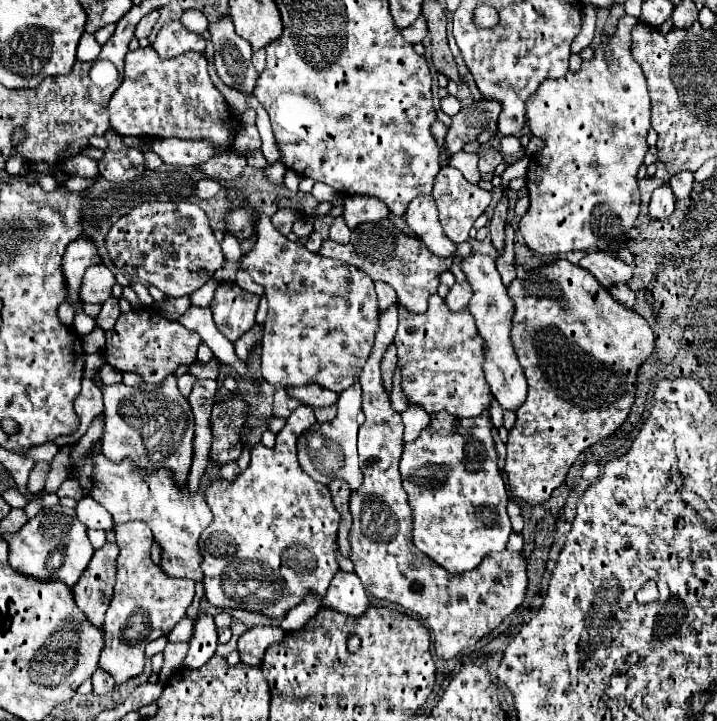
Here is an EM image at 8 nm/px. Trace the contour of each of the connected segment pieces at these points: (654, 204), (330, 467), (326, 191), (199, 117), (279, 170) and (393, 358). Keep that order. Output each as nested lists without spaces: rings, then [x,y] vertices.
[[[661,185],[653,191],[651,203],[649,203],[649,215],[655,219],[667,219],[673,213],[675,197],[669,185]]]
[[[355,383],[355,391],[349,389],[341,393],[339,399],[339,413],[333,421],[323,425],[323,435],[335,441],[315,441],[315,449],[311,449],[311,441],[307,441],[307,433],[297,439],[297,451],[299,451],[299,463],[305,473],[309,473],[317,483],[331,483],[335,477],[343,477],[349,485],[351,491],[357,489],[363,481],[359,461],[357,461],[357,413],[361,411],[361,385]]]
[[[315,183],[311,195],[313,195],[319,203],[327,201],[327,203],[331,203],[333,207],[343,207],[343,205],[345,205],[345,195],[341,195],[341,193],[335,191],[331,185],[325,185],[325,183]]]
[[[151,45],[129,51],[125,57],[125,77],[109,101],[111,127],[127,137],[179,137],[209,141],[215,149],[231,147],[233,135],[227,101],[213,85],[203,53],[185,53],[175,59],[161,59]]]
[[[275,161],[275,163],[267,163],[263,167],[265,171],[265,177],[273,183],[273,185],[283,185],[283,177],[285,177],[285,165],[281,161]]]
[[[391,343],[381,359],[381,373],[383,373],[383,381],[385,381],[387,391],[391,391],[391,377],[393,377],[395,365],[397,365],[397,347]]]

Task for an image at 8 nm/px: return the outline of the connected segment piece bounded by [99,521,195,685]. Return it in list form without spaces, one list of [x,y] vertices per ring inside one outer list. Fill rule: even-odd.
[[[129,521],[115,525],[119,557],[117,557],[117,583],[111,605],[105,615],[103,633],[105,647],[101,651],[99,667],[109,671],[115,677],[115,683],[139,675],[145,665],[145,645],[157,637],[163,637],[185,617],[187,607],[195,595],[195,583],[189,579],[167,577],[151,561],[153,535],[151,529],[141,521]]]

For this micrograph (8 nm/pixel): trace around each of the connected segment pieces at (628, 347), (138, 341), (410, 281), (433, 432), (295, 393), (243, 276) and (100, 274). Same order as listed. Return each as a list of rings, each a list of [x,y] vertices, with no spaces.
[[[567,259],[531,269],[519,275],[509,287],[509,297],[515,303],[511,321],[511,341],[517,353],[519,365],[525,371],[529,393],[525,405],[517,409],[517,421],[509,429],[505,473],[513,495],[527,503],[543,503],[557,489],[573,461],[589,445],[609,437],[627,419],[633,399],[635,381],[641,363],[653,353],[655,335],[647,321],[633,309],[615,301],[589,271]]]
[[[141,309],[121,313],[113,331],[105,333],[107,345],[103,351],[105,361],[117,371],[135,371],[145,383],[161,383],[167,375],[175,373],[181,365],[191,365],[197,357],[201,337],[185,329],[177,321],[165,319],[157,309]]]
[[[361,225],[353,229],[351,241],[347,245],[339,245],[329,239],[321,245],[319,255],[349,263],[361,269],[363,273],[367,273],[373,281],[389,283],[397,293],[397,303],[413,313],[427,311],[427,299],[429,295],[437,293],[437,287],[439,287],[439,273],[451,267],[451,259],[433,255],[419,237],[405,233],[395,225],[393,225],[393,231],[391,229],[383,231],[373,225]]]
[[[485,411],[481,417],[463,419],[449,417],[449,413],[435,413],[429,427],[403,449],[399,469],[403,477],[403,489],[407,491],[409,505],[413,509],[413,543],[421,553],[429,555],[453,575],[475,569],[491,551],[503,551],[513,531],[507,515],[509,493],[497,467],[497,451],[491,429],[493,423],[489,411]]]
[[[301,385],[297,389],[285,389],[289,397],[311,405],[311,407],[329,407],[337,403],[337,395],[329,389],[323,389],[321,385]]]
[[[237,271],[237,281],[235,281],[241,289],[245,289],[245,291],[249,291],[249,293],[253,293],[253,295],[263,295],[263,287],[261,285],[257,285],[257,283],[253,283],[253,279],[249,277],[249,273],[247,271]]]
[[[93,265],[85,271],[83,285],[81,285],[81,301],[103,305],[105,299],[111,297],[113,287],[113,273],[105,265]]]

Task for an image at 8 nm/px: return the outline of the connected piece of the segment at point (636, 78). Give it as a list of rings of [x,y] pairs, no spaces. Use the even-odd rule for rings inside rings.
[[[623,15],[613,37],[607,43],[601,43],[595,49],[595,55],[591,61],[583,61],[579,71],[569,71],[565,77],[561,79],[549,79],[543,81],[537,89],[537,93],[533,93],[533,97],[529,97],[529,101],[525,103],[525,111],[527,111],[527,127],[529,131],[545,141],[545,147],[541,151],[537,151],[531,157],[529,163],[529,173],[527,173],[527,191],[529,191],[529,199],[531,205],[527,209],[527,213],[521,217],[519,221],[519,231],[527,243],[527,247],[535,253],[541,255],[559,255],[559,253],[569,253],[569,251],[617,251],[621,245],[627,243],[627,233],[635,227],[635,219],[639,215],[639,189],[637,189],[637,169],[643,165],[643,157],[649,149],[647,145],[647,131],[651,129],[651,99],[649,99],[649,91],[647,91],[647,83],[645,83],[645,75],[641,71],[641,65],[637,65],[637,61],[633,61],[631,57],[631,29],[639,23],[637,17],[631,15]]]

